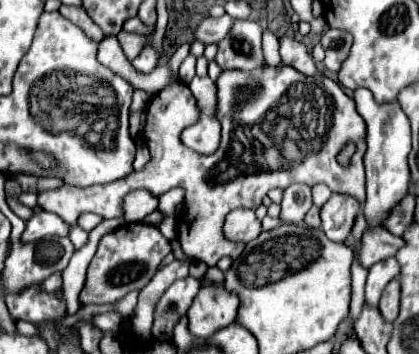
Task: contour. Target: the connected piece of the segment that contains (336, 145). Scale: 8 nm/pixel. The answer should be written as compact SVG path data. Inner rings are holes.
M282 64L282 72L222 72L216 80L216 118L222 124L222 148L218 148L214 154L198 156L198 152L186 148L180 140L180 134L184 128L192 126L200 118L200 108L196 104L196 98L192 96L190 88L184 82L172 82L162 92L158 92L150 104L148 104L148 120L144 126L144 140L150 148L152 160L146 164L142 172L132 172L122 182L112 182L106 186L90 186L90 188L76 188L76 186L60 186L56 190L44 190L38 192L38 206L42 210L54 212L62 216L72 228L78 222L78 216L84 212L94 212L102 216L104 220L110 218L122 218L122 200L132 190L148 190L154 196L162 196L162 192L168 192L170 188L184 188L186 190L186 202L190 208L182 214L178 240L186 256L200 260L208 266L216 266L216 262L224 256L238 258L242 254L240 242L230 242L224 238L224 220L226 214L234 208L250 208L256 210L262 204L262 198L270 188L286 188L294 182L302 182L308 186L314 186L318 182L324 182L330 186L332 192L350 194L354 196L360 206L366 202L366 178L364 178L364 150L366 150L366 128L364 120L354 108L354 100L328 76L304 76L292 66ZM344 144L356 144L356 152L350 158L350 166L338 164L336 156L344 148Z

